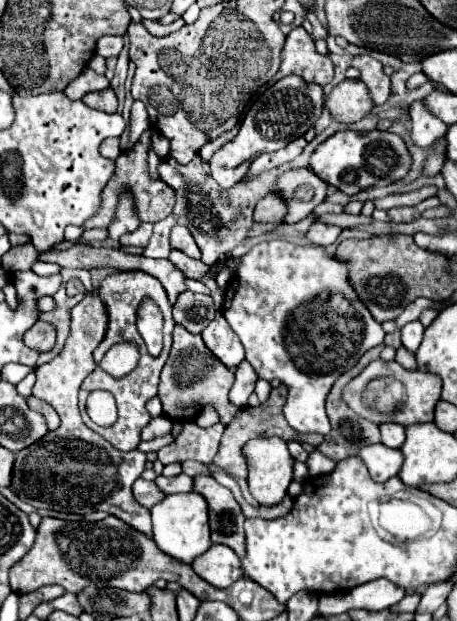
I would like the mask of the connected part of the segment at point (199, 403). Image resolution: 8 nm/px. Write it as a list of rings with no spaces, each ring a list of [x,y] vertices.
[[[175,325],[173,347],[161,371],[159,393],[157,393],[163,403],[163,415],[167,415],[171,421],[187,423],[187,421],[195,421],[205,407],[213,407],[219,413],[219,421],[223,425],[229,425],[229,421],[241,411],[241,407],[229,401],[233,379],[235,375],[231,373],[231,369],[221,365],[221,361],[217,361],[213,353],[209,353],[201,335],[191,335],[185,327]]]

